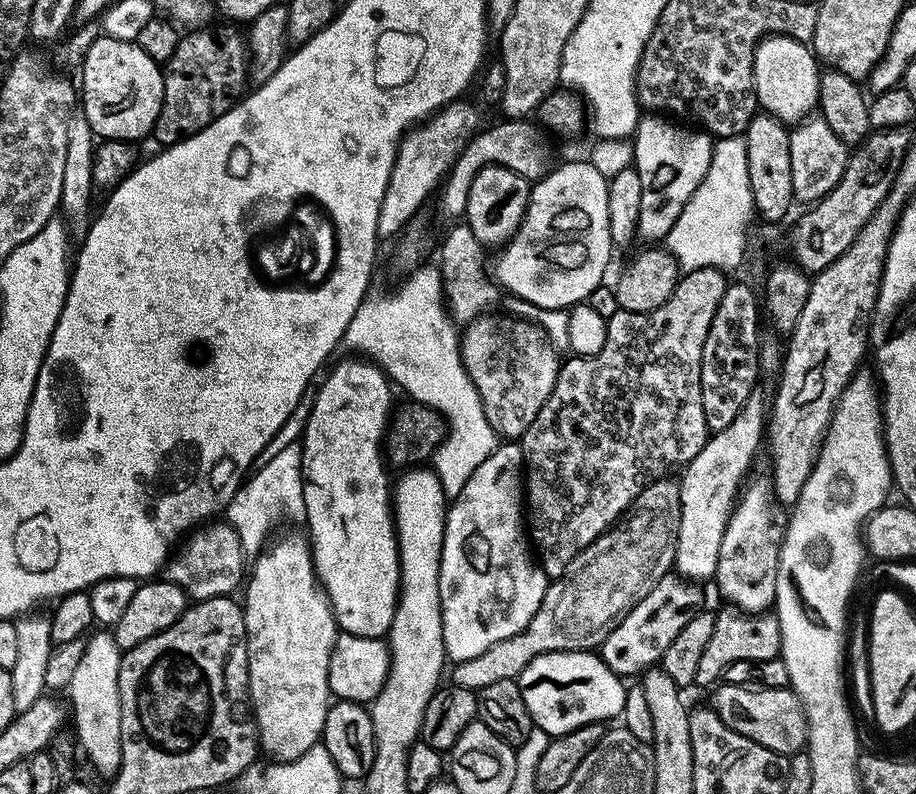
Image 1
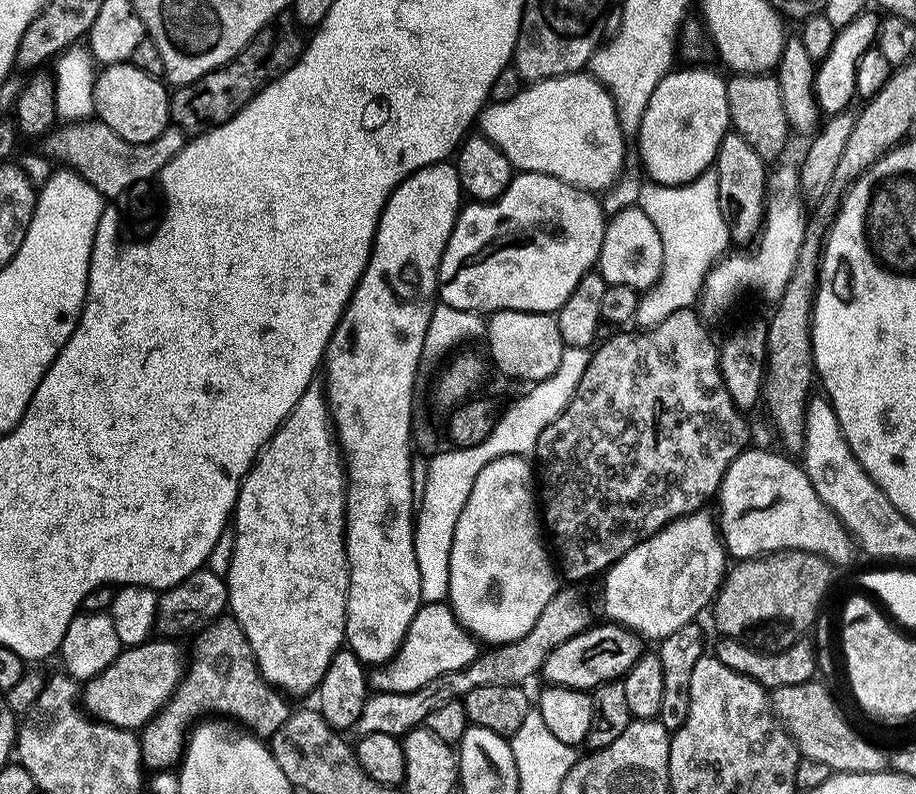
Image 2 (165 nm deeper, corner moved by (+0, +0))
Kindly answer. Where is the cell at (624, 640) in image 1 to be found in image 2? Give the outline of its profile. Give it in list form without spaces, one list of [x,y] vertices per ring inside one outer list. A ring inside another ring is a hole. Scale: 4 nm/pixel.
[[[611,622],[601,625],[601,628],[589,627],[588,631],[570,638],[570,642],[558,646],[558,650],[546,658],[542,673],[545,685],[592,694],[603,684],[623,681],[628,672],[634,670],[634,666],[646,654],[644,637]]]

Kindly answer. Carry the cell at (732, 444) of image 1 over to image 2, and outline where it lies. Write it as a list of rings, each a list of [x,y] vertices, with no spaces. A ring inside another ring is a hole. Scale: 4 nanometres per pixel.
[[[703,511],[687,516],[685,520],[674,521],[608,569],[603,577],[605,621],[628,628],[643,636],[645,641],[659,642],[682,630],[682,626],[697,623],[701,619],[699,616],[713,607],[730,568],[730,555],[721,539],[717,521],[711,520],[708,515],[707,511]]]

